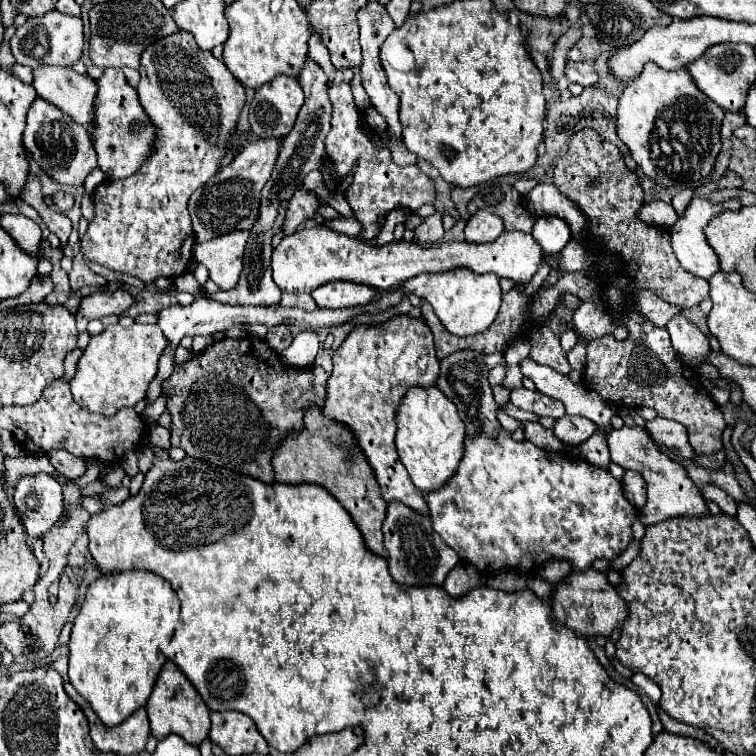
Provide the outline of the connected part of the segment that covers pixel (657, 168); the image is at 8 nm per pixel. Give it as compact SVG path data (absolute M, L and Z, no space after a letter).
M653 62L643 68L639 78L627 84L617 108L619 138L629 146L637 166L665 186L689 186L711 174L715 158L721 150L721 120L723 110L695 86L685 68L669 72Z

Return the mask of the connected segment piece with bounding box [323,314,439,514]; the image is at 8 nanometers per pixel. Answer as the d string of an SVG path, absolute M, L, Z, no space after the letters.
M401 314L375 326L359 324L333 354L333 374L327 382L323 406L329 418L339 418L355 430L359 446L371 460L383 498L387 502L399 500L421 514L429 514L423 492L415 488L395 450L395 410L411 386L433 386L437 376L439 360L433 348L433 334L423 318Z

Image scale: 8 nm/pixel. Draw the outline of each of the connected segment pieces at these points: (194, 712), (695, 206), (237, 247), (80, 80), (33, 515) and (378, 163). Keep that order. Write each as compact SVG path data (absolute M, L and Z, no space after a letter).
M165 662L163 670L157 676L157 682L153 686L153 692L151 692L145 708L147 708L149 722L151 722L151 734L157 740L161 740L169 734L177 734L185 742L197 746L209 734L209 726L211 726L209 708L205 706L199 692L193 688L193 684L187 680L187 676L183 676L183 672L173 662Z
M691 198L691 202L685 206L685 212L671 228L671 246L673 252L679 252L679 264L706 280L721 270L717 254L711 250L703 234L703 228L719 212L719 206L703 198Z
M237 230L207 242L199 242L193 246L193 260L207 266L209 278L221 290L231 290L241 274L241 260L248 237L248 231Z
M41 66L33 70L33 86L37 90L37 96L45 98L65 114L69 114L79 126L83 126L89 134L95 128L95 98L97 98L97 80L91 76L81 76L73 68L53 68L53 66Z
M49 474L25 476L15 486L15 508L25 516L29 538L39 538L63 516L61 484Z
M347 82L339 86L329 88L329 100L333 104L333 118L331 118L331 132L325 138L325 150L327 158L335 166L335 170L343 176L347 176L351 170L355 170L353 184L345 192L345 198L349 206L355 212L355 218L363 224L361 238L371 240L379 234L379 218L385 216L393 208L407 208L407 210L417 210L423 204L431 204L435 200L435 186L433 182L419 170L419 166L397 166L391 160L391 154L387 148L375 150L369 136L367 128L361 120L359 108L353 102L353 94Z

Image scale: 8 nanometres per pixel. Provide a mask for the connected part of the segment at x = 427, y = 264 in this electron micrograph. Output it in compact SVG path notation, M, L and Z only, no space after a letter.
M303 228L281 240L281 244L273 250L271 268L277 286L321 286L333 280L349 280L373 286L377 290L389 290L423 272L445 272L465 266L477 274L493 272L499 278L511 278L527 284L537 272L541 258L543 250L539 250L539 244L531 238L531 234L525 232L503 232L495 242L489 244L447 242L421 248L403 240L377 246L329 228Z

